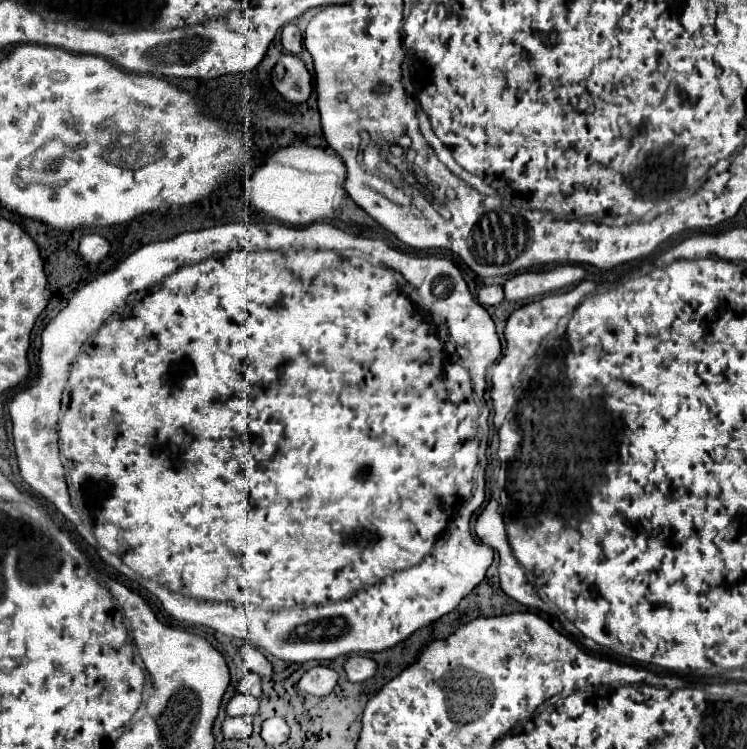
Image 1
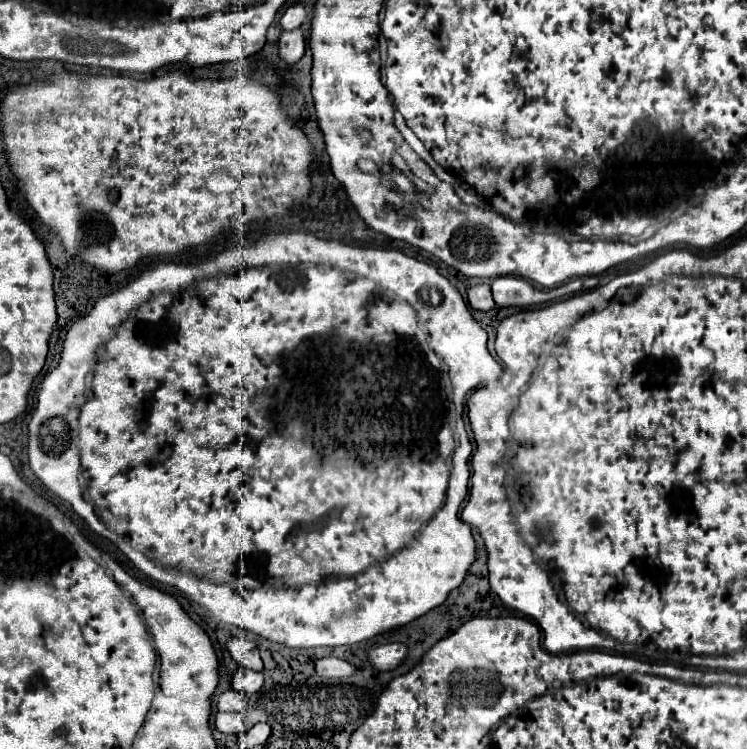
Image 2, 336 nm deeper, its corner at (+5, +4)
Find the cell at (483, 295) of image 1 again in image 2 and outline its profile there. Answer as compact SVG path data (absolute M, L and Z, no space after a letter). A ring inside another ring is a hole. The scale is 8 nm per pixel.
M479 284L479 286L473 286L467 290L467 300L469 300L469 306L473 310L491 310L495 308L495 302L493 302L493 296L491 296L491 286L489 284Z

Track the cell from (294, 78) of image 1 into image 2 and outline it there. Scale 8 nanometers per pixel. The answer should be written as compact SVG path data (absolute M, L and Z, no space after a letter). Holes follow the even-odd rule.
M291 30L291 32L283 32L279 38L279 56L287 62L287 64L295 64L301 60L301 56L305 54L305 38L303 32Z

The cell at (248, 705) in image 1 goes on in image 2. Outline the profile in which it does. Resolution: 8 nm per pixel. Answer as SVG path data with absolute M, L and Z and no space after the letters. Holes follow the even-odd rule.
M225 690L223 694L217 696L217 708L221 712L245 712L247 710L247 702L243 698L243 694L239 694L237 690Z

